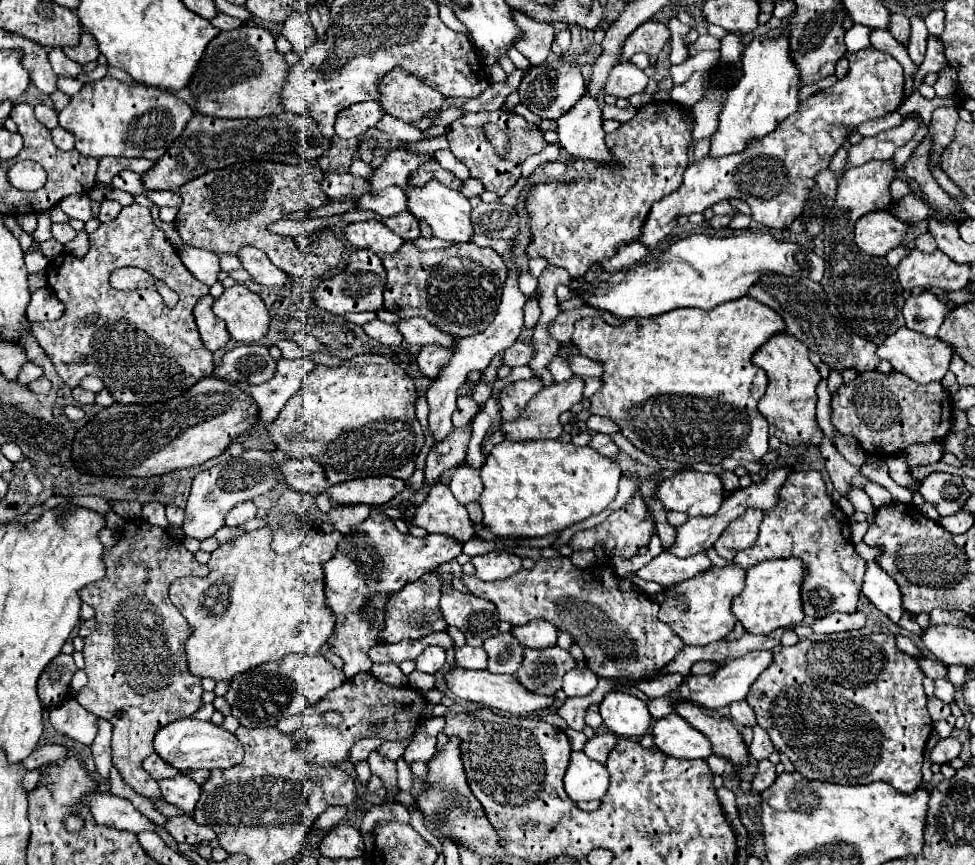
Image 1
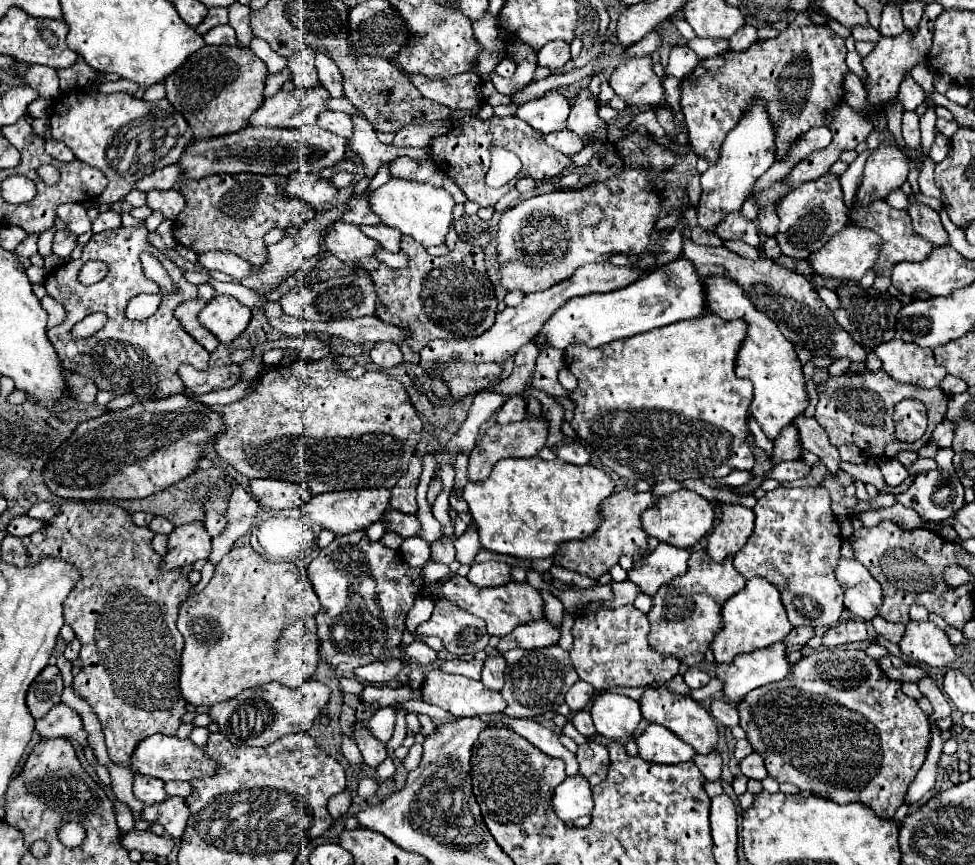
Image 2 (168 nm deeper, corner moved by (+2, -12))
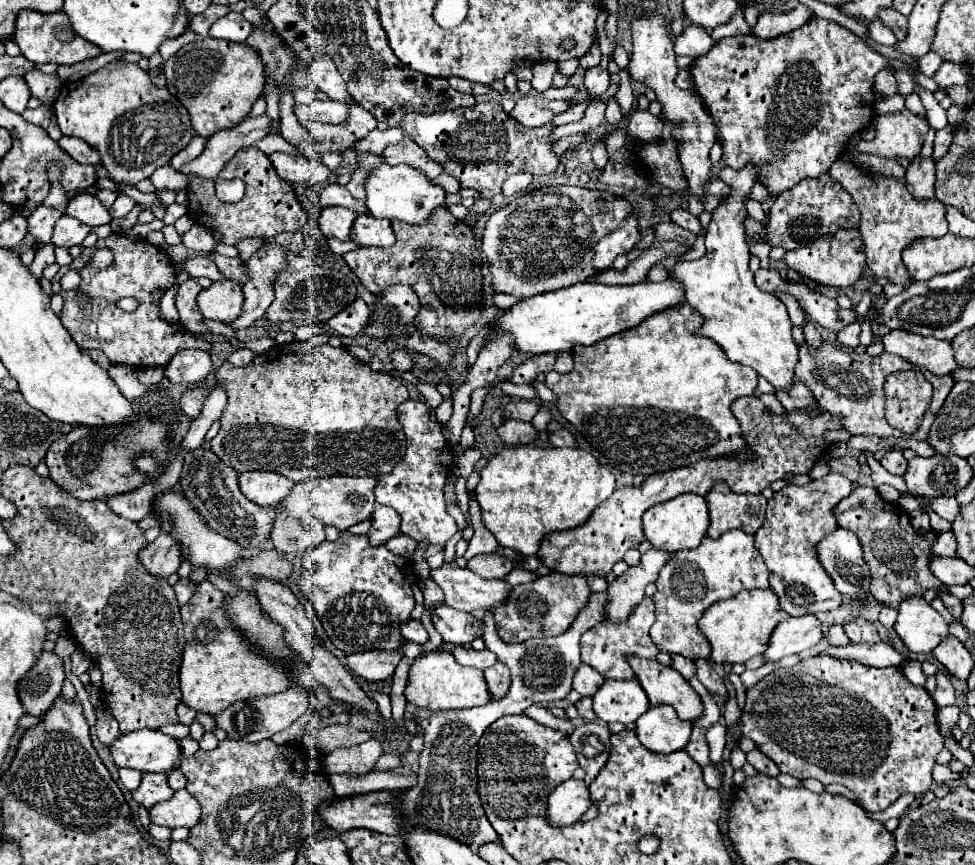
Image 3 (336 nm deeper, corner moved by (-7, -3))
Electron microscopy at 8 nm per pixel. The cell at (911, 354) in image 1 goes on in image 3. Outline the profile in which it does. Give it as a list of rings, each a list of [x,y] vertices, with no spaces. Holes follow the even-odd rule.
[[[890,331],[882,337],[882,343],[888,353],[902,357],[916,367],[926,367],[934,375],[952,375],[958,367],[952,357],[950,343],[936,337],[922,337],[908,331]]]

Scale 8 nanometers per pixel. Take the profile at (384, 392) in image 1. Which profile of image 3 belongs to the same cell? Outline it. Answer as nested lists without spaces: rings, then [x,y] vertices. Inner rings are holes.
[[[302,341],[274,345],[246,367],[230,367],[230,363],[224,363],[216,379],[228,391],[228,405],[220,417],[220,431],[210,445],[222,463],[240,473],[276,471],[294,483],[332,475],[380,477],[392,473],[396,463],[406,455],[406,435],[402,433],[396,405],[410,397],[408,389],[388,373],[372,371],[344,347],[310,347]]]

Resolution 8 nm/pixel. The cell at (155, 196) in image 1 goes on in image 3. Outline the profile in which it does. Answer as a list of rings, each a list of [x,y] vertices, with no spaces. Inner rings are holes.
[[[170,165],[154,171],[150,181],[156,187],[156,191],[176,191],[176,193],[180,193],[180,191],[188,189],[186,175],[182,175],[180,171],[174,171]]]

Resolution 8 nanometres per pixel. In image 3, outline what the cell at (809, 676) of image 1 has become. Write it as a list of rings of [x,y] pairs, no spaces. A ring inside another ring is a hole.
[[[820,653],[812,659],[802,659],[792,669],[776,669],[770,675],[766,675],[762,681],[752,685],[748,689],[746,709],[742,713],[742,735],[750,737],[756,743],[756,747],[778,765],[780,773],[790,773],[792,777],[798,777],[798,779],[814,777],[814,779],[822,781],[824,785],[840,783],[840,785],[848,787],[856,795],[856,801],[870,813],[880,813],[880,811],[888,809],[902,793],[920,795],[920,793],[928,791],[932,787],[932,767],[936,765],[936,755],[944,747],[942,737],[938,733],[934,699],[928,695],[928,691],[924,687],[910,683],[902,669],[878,669],[878,667],[864,665],[856,659],[838,659],[838,657],[832,657],[828,653]]]

